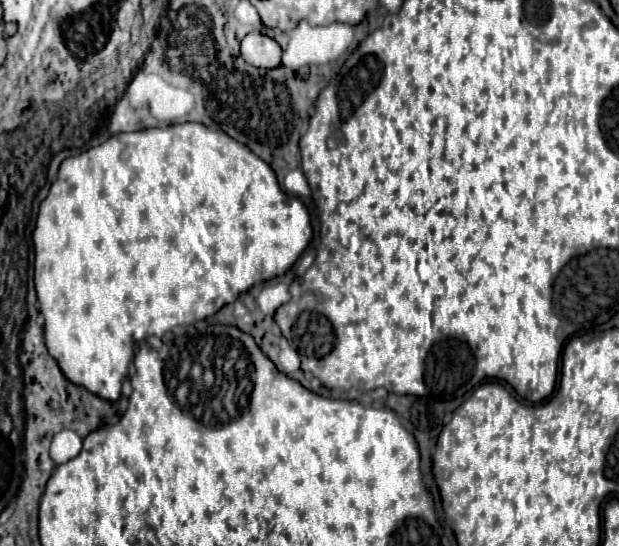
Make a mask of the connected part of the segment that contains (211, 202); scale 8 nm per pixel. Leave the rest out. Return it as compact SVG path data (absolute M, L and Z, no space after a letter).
M200 122L172 124L166 128L146 128L140 132L120 132L110 136L100 146L94 146L78 156L70 156L60 164L58 178L50 186L46 200L40 204L36 228L32 232L34 242L34 284L44 316L44 340L48 352L56 358L60 370L70 378L70 382L88 388L100 398L116 400L120 396L122 378L128 374L128 364L134 354L134 340L144 340L148 334L162 338L174 326L186 326L194 320L204 320L220 310L224 304L234 302L240 292L246 292L260 280L274 278L284 274L296 258L304 252L312 238L310 218L306 206L298 200L284 194L278 186L274 170L250 152L244 144L236 142L222 130L210 130Z

